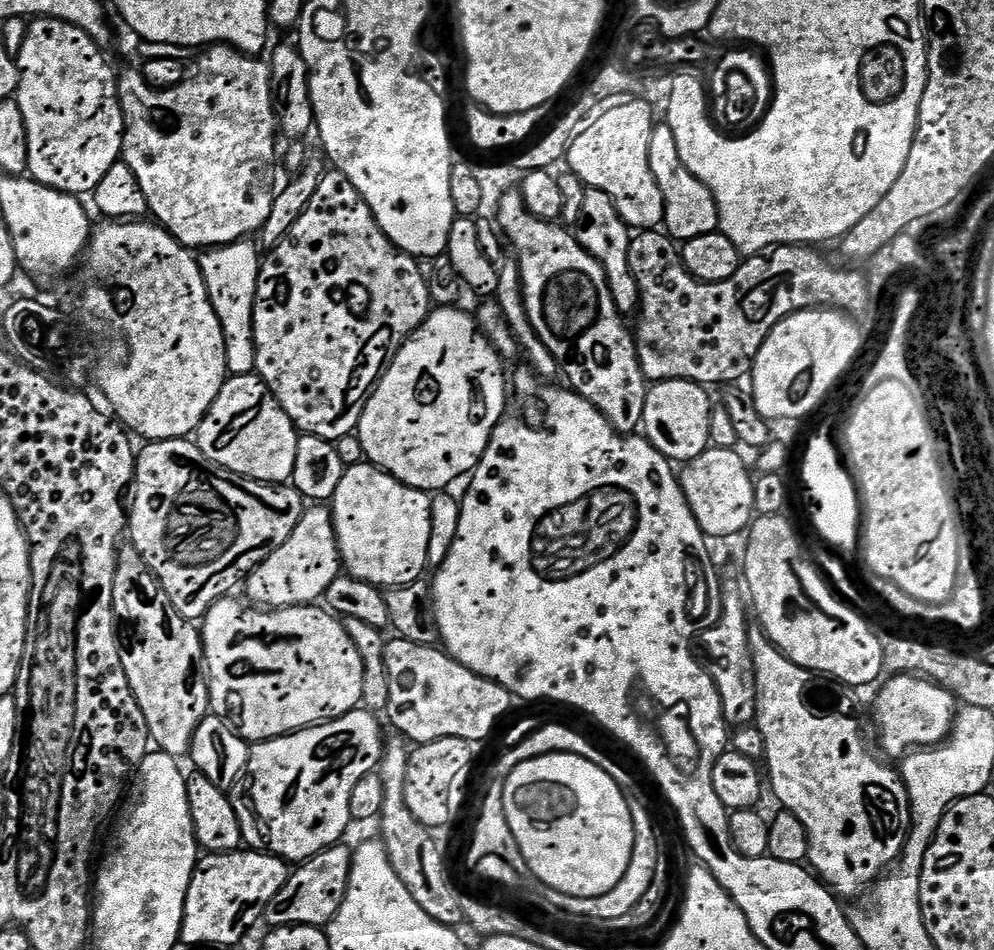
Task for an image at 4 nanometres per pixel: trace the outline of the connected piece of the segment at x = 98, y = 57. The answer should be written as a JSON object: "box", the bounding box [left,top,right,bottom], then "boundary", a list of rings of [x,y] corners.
{"box":[14,18,124,198],"boundary":[[[36,18],[27,25],[21,52],[16,56],[20,81],[14,99],[22,106],[26,118],[26,138],[30,146],[27,175],[38,184],[56,188],[60,192],[80,198],[83,192],[95,193],[106,170],[114,166],[124,151],[124,115],[120,109],[118,76],[104,61],[101,45],[76,24],[61,20]]]}

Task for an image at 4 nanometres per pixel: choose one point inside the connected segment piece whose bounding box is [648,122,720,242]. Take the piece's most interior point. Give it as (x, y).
(690, 210)

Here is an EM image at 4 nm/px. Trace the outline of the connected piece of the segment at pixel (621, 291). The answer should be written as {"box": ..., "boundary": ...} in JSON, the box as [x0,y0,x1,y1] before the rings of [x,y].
{"box":[574,187,640,314],"boundary":[[[585,187],[582,198],[582,214],[574,225],[576,241],[583,246],[602,266],[606,274],[606,282],[610,286],[610,298],[614,298],[614,306],[622,314],[635,313],[640,306],[638,282],[630,270],[630,242],[632,236],[624,219],[618,214],[610,194],[602,194],[602,190]]]}

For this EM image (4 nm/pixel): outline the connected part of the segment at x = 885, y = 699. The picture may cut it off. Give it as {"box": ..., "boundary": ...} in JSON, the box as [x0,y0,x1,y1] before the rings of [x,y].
{"box":[872,674,958,758],"boundary":[[[911,674],[889,675],[879,688],[876,705],[872,708],[872,720],[880,735],[879,751],[885,757],[900,758],[917,746],[935,746],[948,739],[948,733],[956,722],[958,701],[945,688]]]}

